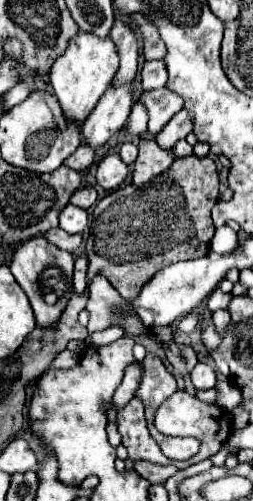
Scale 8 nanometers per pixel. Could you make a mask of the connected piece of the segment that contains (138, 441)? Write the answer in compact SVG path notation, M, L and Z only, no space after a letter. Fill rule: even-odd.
M133 398L127 406L117 412L117 430L123 436L123 446L129 452L131 460L149 460L155 464L177 464L179 468L187 468L191 462L173 462L161 450L159 444L151 438L145 422L143 402Z

